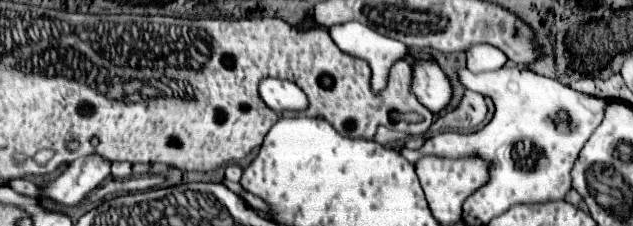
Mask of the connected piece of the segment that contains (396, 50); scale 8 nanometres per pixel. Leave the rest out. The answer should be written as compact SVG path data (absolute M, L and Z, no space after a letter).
M354 21L332 27L330 35L344 53L368 61L368 65L372 67L372 89L374 91L384 89L392 63L396 63L408 53L400 41L388 39L376 33L374 29L370 29L368 25L354 23Z

